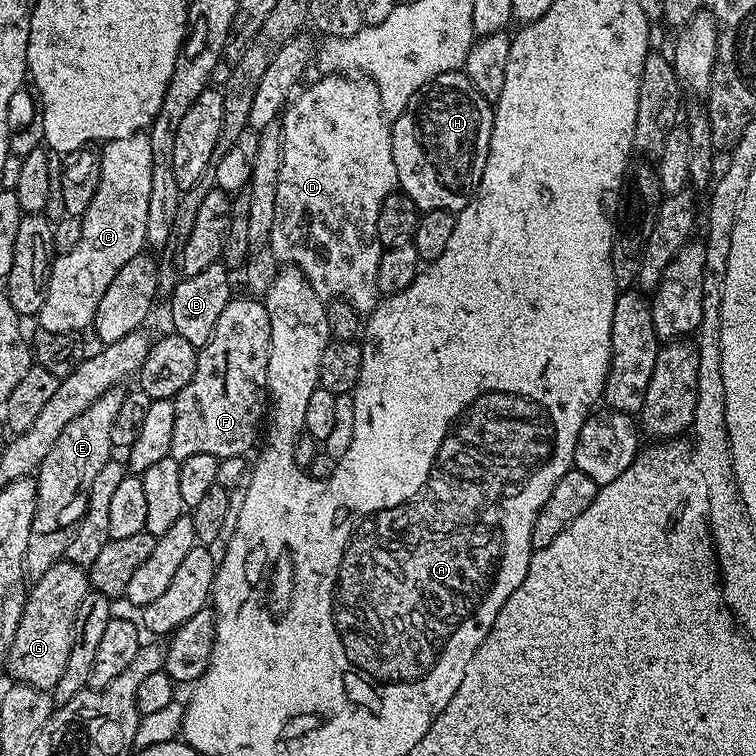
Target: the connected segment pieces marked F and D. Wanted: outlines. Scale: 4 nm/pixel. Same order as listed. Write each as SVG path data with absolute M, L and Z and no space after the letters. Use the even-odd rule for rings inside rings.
M232 298L225 310L218 317L217 325L214 326L213 334L209 341L197 351L196 369L194 370L194 378L190 378L190 382L186 382L186 386L177 396L174 397L174 442L172 443L171 455L175 460L185 460L190 458L190 454L214 454L217 460L225 460L226 458L234 458L235 456L244 456L252 447L255 449L256 435L259 434L260 428L262 432L262 421L266 416L266 401L268 399L268 347L270 346L270 318L268 311L264 309L263 303L256 298L245 298L246 300L238 300Z
M324 74L319 78L321 80L314 81L308 89L305 87L285 107L282 113L282 135L280 137L282 158L280 159L280 173L278 174L278 190L274 194L274 226L270 230L266 244L267 247L271 248L272 254L281 265L295 266L300 269L302 275L308 279L310 286L321 300L325 302L345 300L355 312L367 314L378 303L376 279L378 278L378 262L382 251L380 235L376 232L378 230L378 210L382 210L382 202L397 187L396 167L392 153L392 129L384 111L380 108L378 88L374 86L372 80L357 78L352 74Z

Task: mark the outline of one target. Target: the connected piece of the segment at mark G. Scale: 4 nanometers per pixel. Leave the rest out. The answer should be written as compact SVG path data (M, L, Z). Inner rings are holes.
M65 558L50 566L46 574L35 577L33 584L36 585L33 588L31 585L26 592L22 618L8 651L6 671L13 676L13 681L52 690L68 665L72 623L78 614L78 602L82 602L90 590L88 573L81 565L72 564Z

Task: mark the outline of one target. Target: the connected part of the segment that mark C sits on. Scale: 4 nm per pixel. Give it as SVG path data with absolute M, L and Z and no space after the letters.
M137 134L135 136L127 136L121 140L110 140L103 145L100 152L100 181L98 182L98 190L94 190L94 198L90 202L90 206L85 210L81 219L82 238L78 242L78 246L74 246L74 250L70 250L70 254L59 254L52 261L52 270L48 274L48 289L46 290L46 298L42 302L42 310L38 317L39 327L45 332L71 332L73 334L83 333L83 328L93 323L96 319L96 311L98 310L98 302L102 302L102 296L106 294L106 286L110 286L110 282L114 282L114 274L118 274L118 270L122 270L122 266L126 266L126 262L130 262L130 258L141 255L146 248L146 210L150 207L150 142L147 135Z

